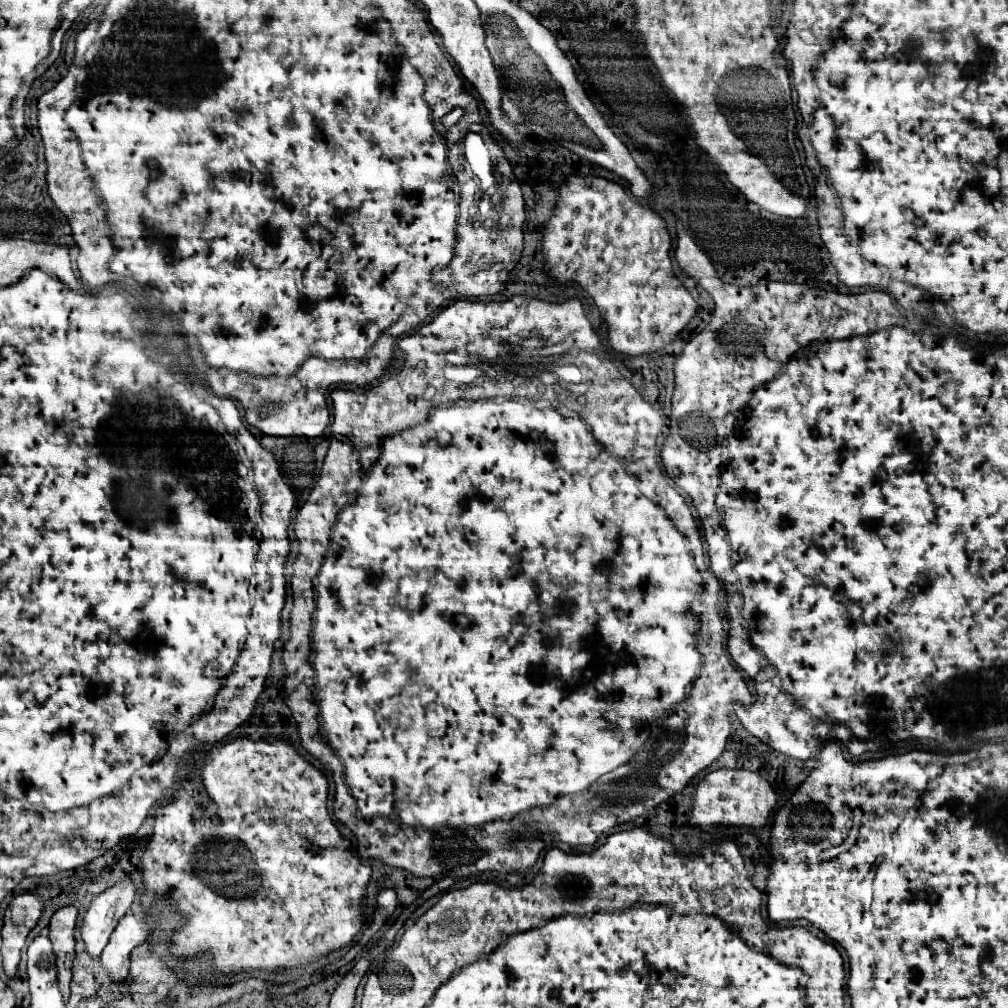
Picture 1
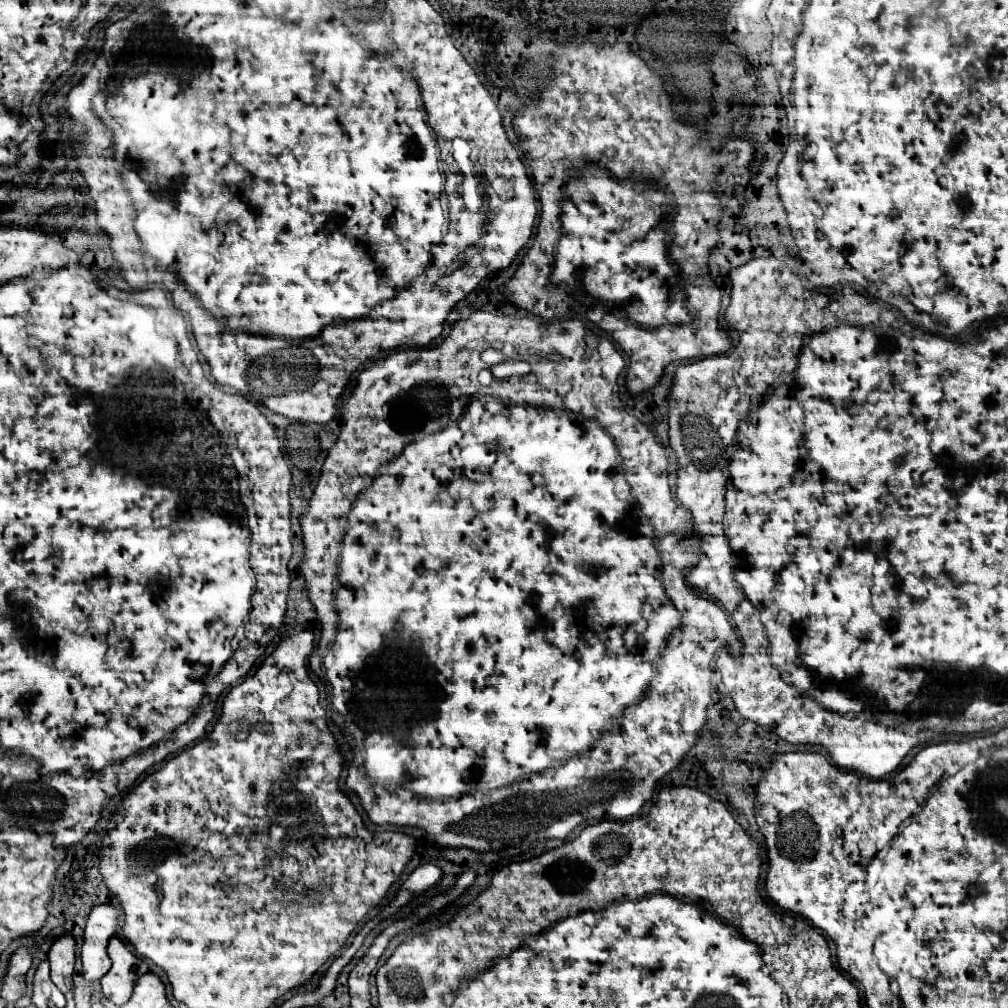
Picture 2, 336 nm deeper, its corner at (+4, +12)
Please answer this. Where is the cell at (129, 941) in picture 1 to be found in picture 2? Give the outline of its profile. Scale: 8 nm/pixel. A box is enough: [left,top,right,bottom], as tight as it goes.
[99,936,147,1006]

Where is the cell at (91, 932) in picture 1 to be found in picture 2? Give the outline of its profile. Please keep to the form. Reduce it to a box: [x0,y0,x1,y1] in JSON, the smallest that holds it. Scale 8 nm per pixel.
[81,904,117,980]

